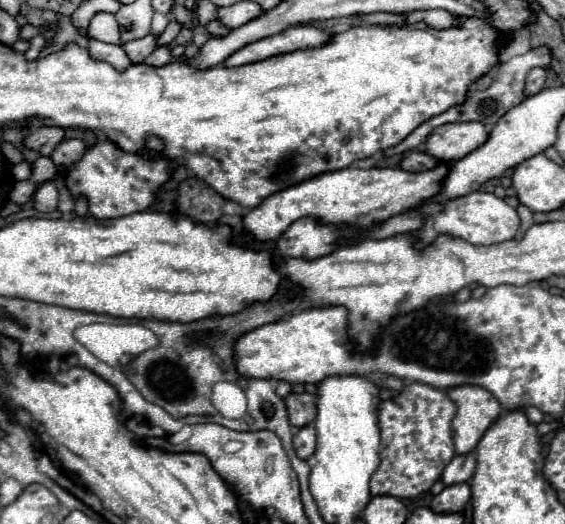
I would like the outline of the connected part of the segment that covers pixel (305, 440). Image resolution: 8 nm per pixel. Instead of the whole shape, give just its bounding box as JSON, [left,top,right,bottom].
[293,424,315,460]

